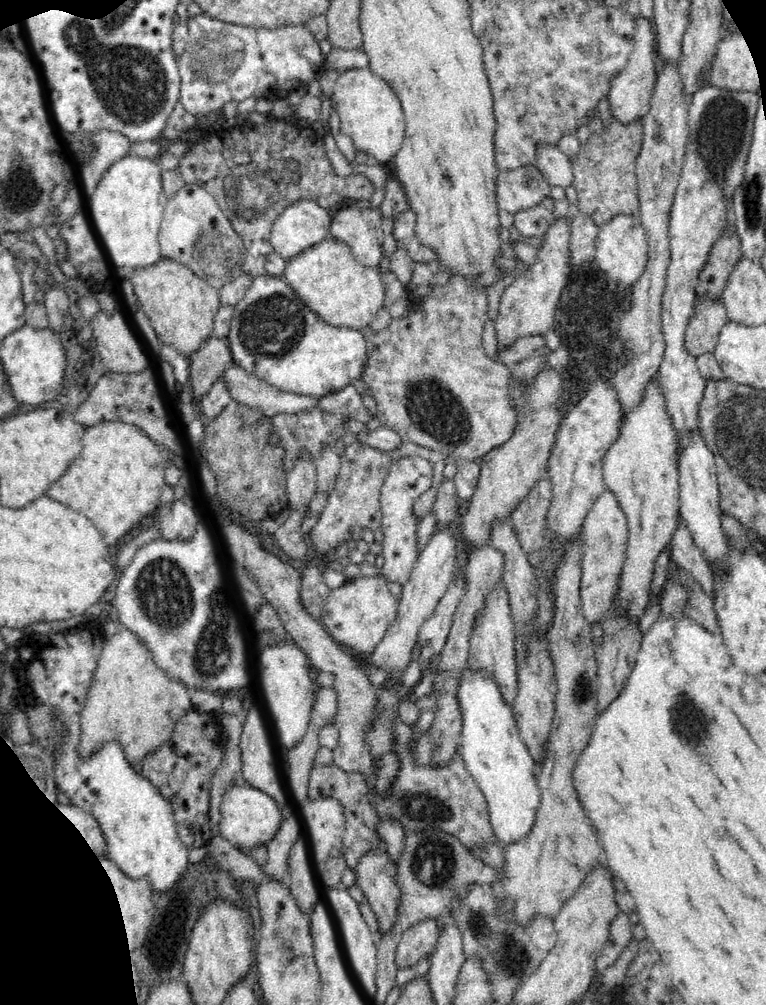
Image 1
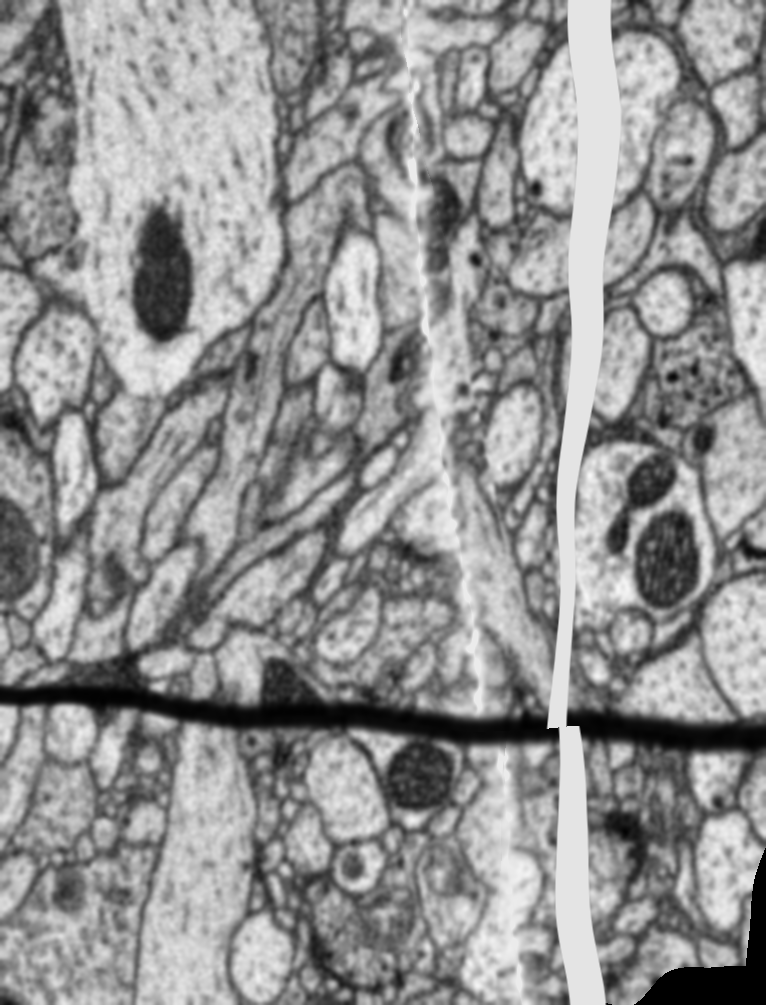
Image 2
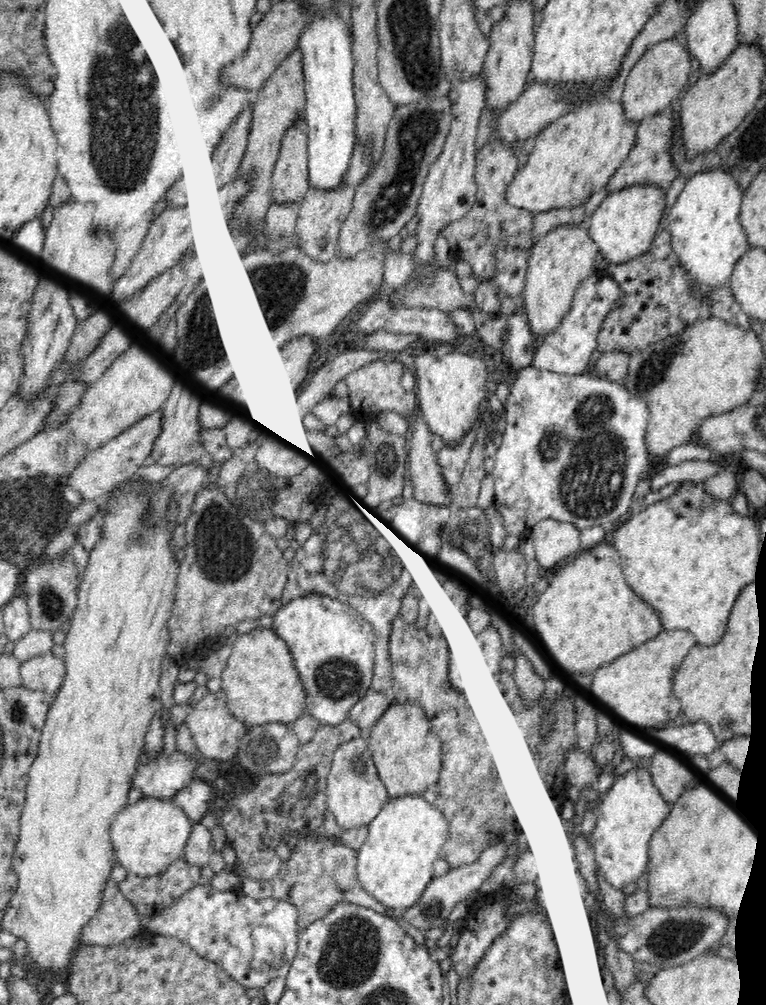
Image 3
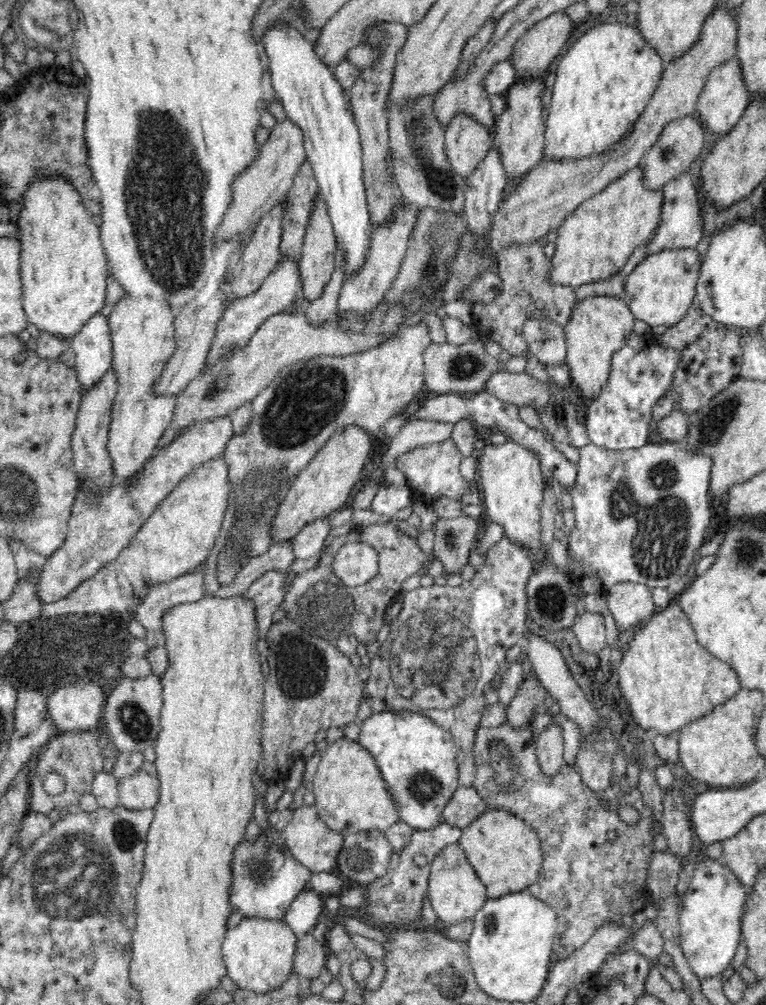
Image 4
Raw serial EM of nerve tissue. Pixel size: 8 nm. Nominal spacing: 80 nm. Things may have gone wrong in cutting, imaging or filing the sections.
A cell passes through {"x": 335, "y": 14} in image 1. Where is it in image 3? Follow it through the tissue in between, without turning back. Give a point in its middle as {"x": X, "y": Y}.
{"x": 117, "y": 922}

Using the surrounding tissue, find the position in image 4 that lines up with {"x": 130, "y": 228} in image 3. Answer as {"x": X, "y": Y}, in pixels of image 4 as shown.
{"x": 193, "y": 330}

